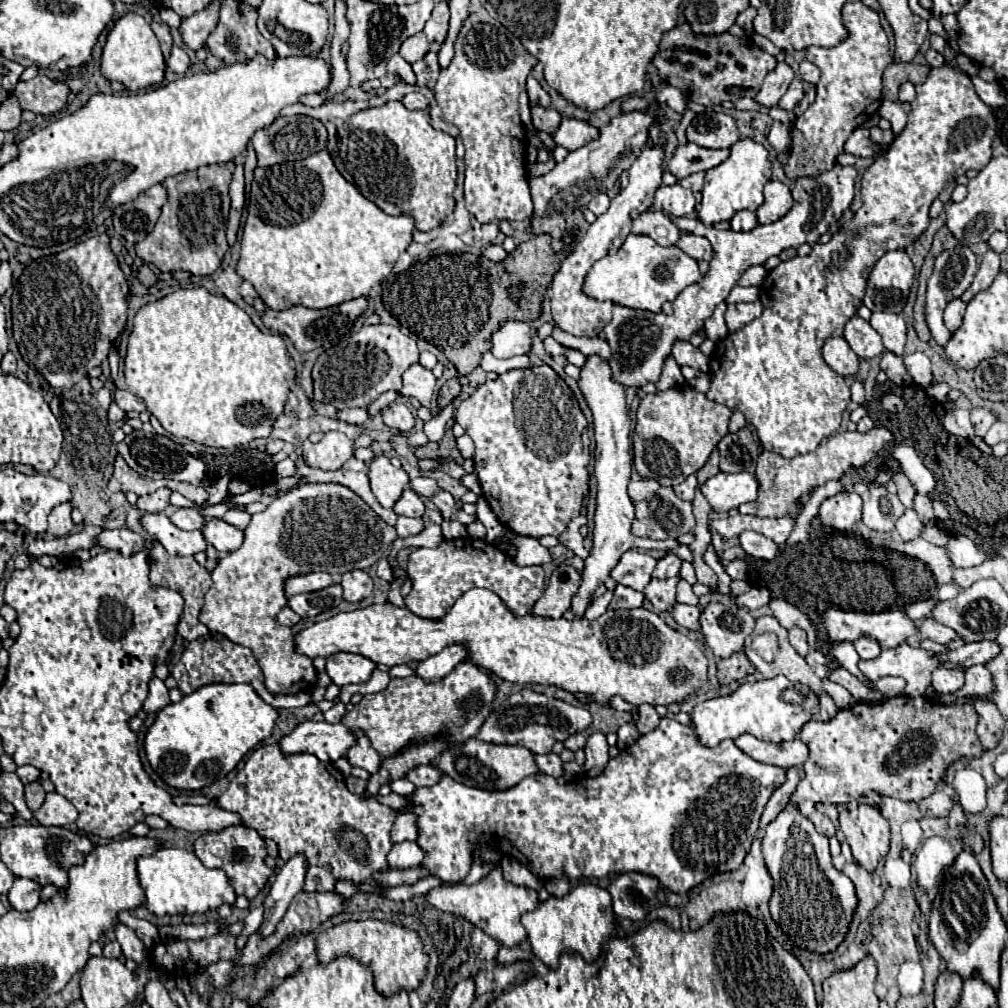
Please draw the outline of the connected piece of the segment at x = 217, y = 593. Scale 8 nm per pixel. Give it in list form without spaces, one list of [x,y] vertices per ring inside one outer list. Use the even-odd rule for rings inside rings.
[[[307,484],[307,486],[301,486],[301,488],[297,488],[297,490],[289,490],[289,492],[281,494],[281,496],[277,496],[263,512],[253,514],[249,526],[245,528],[243,546],[241,546],[239,550],[235,550],[235,552],[229,552],[225,558],[219,560],[219,564],[215,566],[215,570],[213,570],[213,574],[211,574],[211,576],[213,576],[213,584],[211,584],[209,592],[205,594],[205,606],[203,606],[203,610],[201,610],[199,620],[201,620],[211,632],[219,632],[219,634],[227,636],[231,642],[235,642],[235,644],[239,644],[239,646],[251,648],[251,652],[253,652],[255,658],[257,658],[257,664],[261,666],[261,670],[263,670],[263,674],[265,674],[265,688],[267,688],[271,694],[309,692],[309,690],[317,684],[317,670],[315,670],[315,666],[313,666],[313,660],[307,658],[305,654],[299,654],[299,652],[295,650],[295,634],[291,632],[291,628],[285,628],[285,626],[281,626],[281,624],[277,622],[279,610],[287,604],[287,596],[285,596],[285,590],[283,590],[287,578],[291,578],[291,576],[295,576],[295,574],[311,574],[311,572],[327,572],[327,574],[339,576],[339,574],[345,574],[345,572],[357,570],[357,568],[365,570],[365,568],[369,568],[371,564],[375,564],[381,556],[385,558],[385,556],[389,554],[389,546],[391,546],[391,542],[395,539],[397,539],[395,526],[389,526],[387,522],[383,522],[357,494],[353,494],[353,492],[351,492],[349,488],[345,488],[345,486],[339,486],[339,484]]]

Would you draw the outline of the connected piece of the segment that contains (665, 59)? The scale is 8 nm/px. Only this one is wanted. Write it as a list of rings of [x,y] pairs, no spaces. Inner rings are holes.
[[[685,22],[663,34],[653,64],[661,80],[679,88],[689,100],[701,106],[717,106],[725,100],[735,102],[743,96],[753,98],[761,90],[765,76],[775,68],[777,60],[755,48],[751,38],[737,38],[729,32],[717,36],[695,36],[691,26]]]

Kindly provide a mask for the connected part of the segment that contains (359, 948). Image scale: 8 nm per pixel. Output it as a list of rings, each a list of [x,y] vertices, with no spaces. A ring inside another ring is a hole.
[[[363,920],[363,922],[343,922],[317,936],[317,956],[319,962],[329,962],[337,956],[353,956],[361,964],[367,964],[375,974],[375,988],[383,996],[391,996],[397,990],[405,988],[407,992],[417,990],[427,976],[429,956],[423,950],[421,936],[405,928],[399,922],[383,920]]]

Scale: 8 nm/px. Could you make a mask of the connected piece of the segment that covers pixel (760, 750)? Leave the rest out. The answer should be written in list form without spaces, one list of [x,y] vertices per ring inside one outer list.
[[[743,734],[735,740],[735,744],[753,760],[763,762],[763,764],[773,764],[781,768],[791,768],[791,766],[801,766],[807,760],[807,746],[801,740],[791,740],[791,742],[761,742],[751,734]]]

